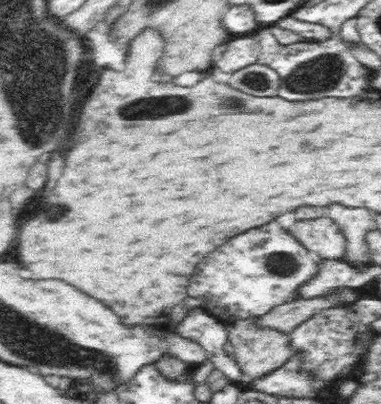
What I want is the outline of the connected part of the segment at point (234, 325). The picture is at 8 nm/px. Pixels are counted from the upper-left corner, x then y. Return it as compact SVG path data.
M261 316L246 317L225 322L227 339L234 346L234 360L242 373L252 377L260 377L276 367L280 367L290 359L294 349L291 346L291 333L280 331L277 327L266 327L261 324Z

